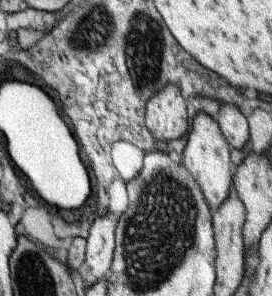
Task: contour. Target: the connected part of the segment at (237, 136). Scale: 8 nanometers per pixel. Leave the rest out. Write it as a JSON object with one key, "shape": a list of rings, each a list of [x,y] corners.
{"shape":[[[219,104],[216,121],[222,135],[238,154],[243,153],[249,141],[249,121],[236,106]]]}

